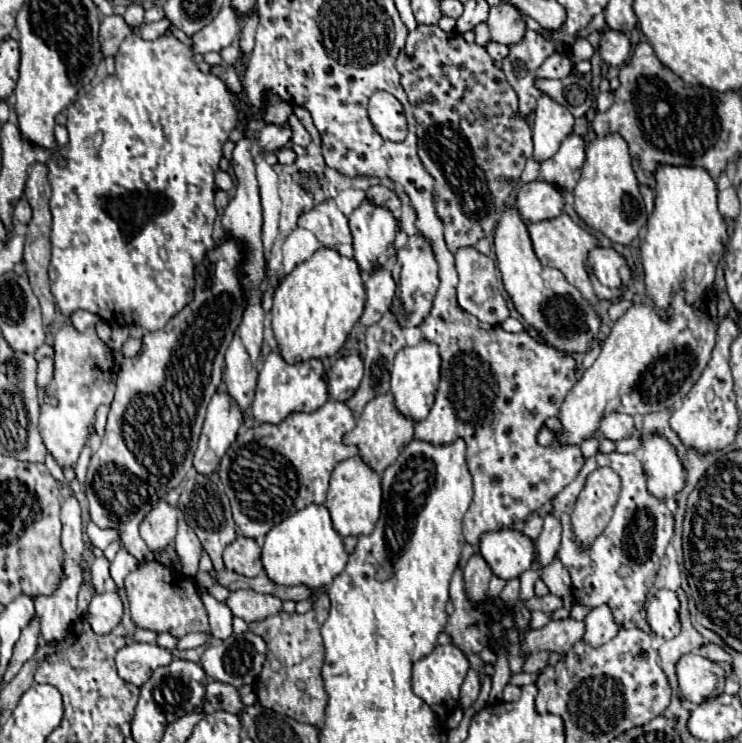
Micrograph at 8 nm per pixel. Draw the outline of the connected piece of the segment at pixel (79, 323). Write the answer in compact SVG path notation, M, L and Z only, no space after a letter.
M80 309L80 311L74 311L74 313L70 315L70 321L72 321L72 325L74 325L76 329L86 329L86 327L90 327L90 325L96 325L96 323L100 321L100 317L98 317L96 313L90 313L90 311Z

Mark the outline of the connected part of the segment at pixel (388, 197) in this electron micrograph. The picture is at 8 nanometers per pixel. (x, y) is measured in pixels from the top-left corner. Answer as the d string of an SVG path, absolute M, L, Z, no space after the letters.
M374 185L366 191L366 197L372 199L374 203L378 203L378 205L386 205L394 213L396 219L402 215L402 203L400 203L398 195L392 189L388 189L384 185Z

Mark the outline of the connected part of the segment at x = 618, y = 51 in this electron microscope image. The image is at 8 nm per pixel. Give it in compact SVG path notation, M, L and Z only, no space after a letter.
M606 29L600 39L600 57L610 67L618 67L628 59L628 55L630 55L630 39L624 33Z

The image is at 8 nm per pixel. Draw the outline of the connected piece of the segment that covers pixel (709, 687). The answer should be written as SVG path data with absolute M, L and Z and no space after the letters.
M688 653L680 657L676 675L682 695L692 703L702 703L712 695L712 691L718 687L718 681L724 679L726 673L718 663L696 653Z

